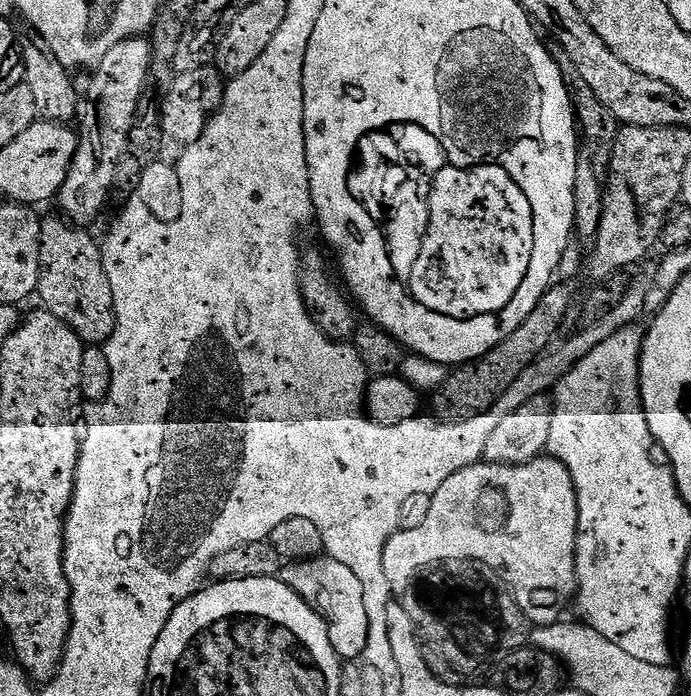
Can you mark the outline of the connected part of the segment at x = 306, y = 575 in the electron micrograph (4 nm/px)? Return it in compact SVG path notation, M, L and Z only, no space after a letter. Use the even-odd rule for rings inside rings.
M321 554L310 560L288 562L281 567L279 580L298 594L324 620L330 634L330 646L344 662L356 662L366 650L366 601L362 598L362 582L347 566L333 556Z

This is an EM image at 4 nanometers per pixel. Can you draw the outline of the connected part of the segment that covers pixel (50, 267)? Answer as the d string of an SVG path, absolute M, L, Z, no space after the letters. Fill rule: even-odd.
M45 215L40 226L40 281L36 287L38 300L44 303L41 305L47 312L66 322L66 326L70 326L70 330L74 330L74 334L78 334L85 345L103 346L114 334L116 315L114 294L110 290L110 278L106 278L101 245L88 233L87 227L77 226L56 216Z

